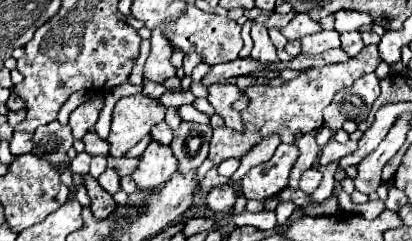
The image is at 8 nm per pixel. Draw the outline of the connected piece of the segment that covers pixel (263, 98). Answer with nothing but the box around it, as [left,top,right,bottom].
[208,45,380,165]

